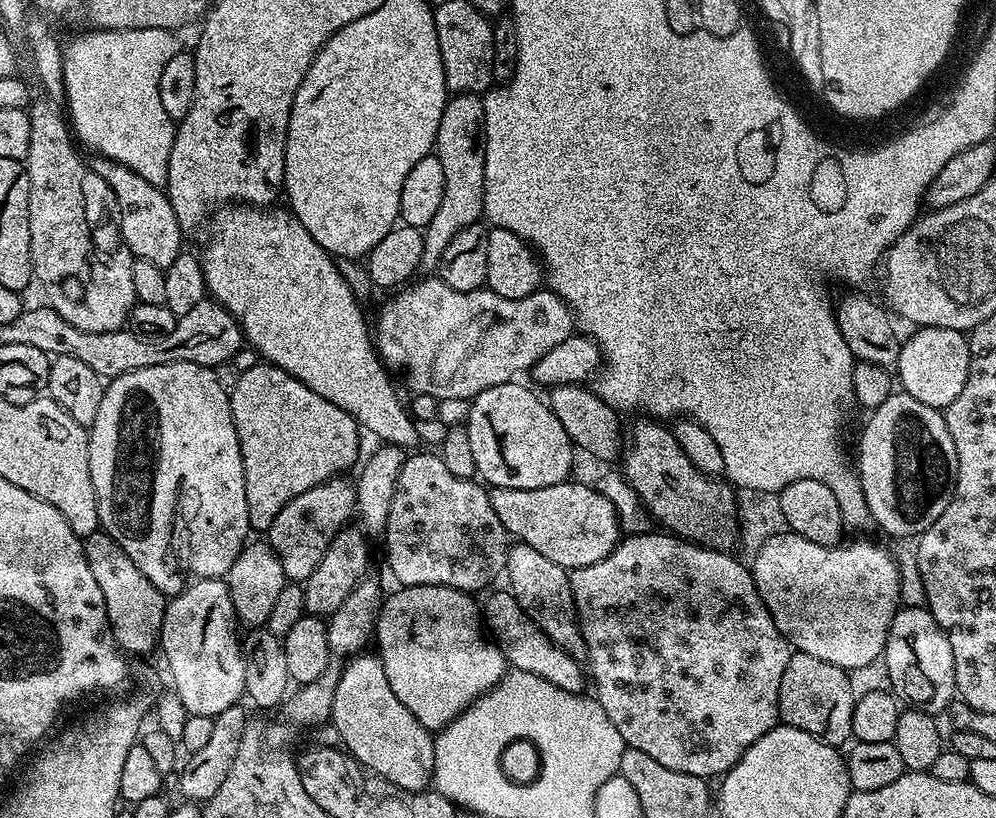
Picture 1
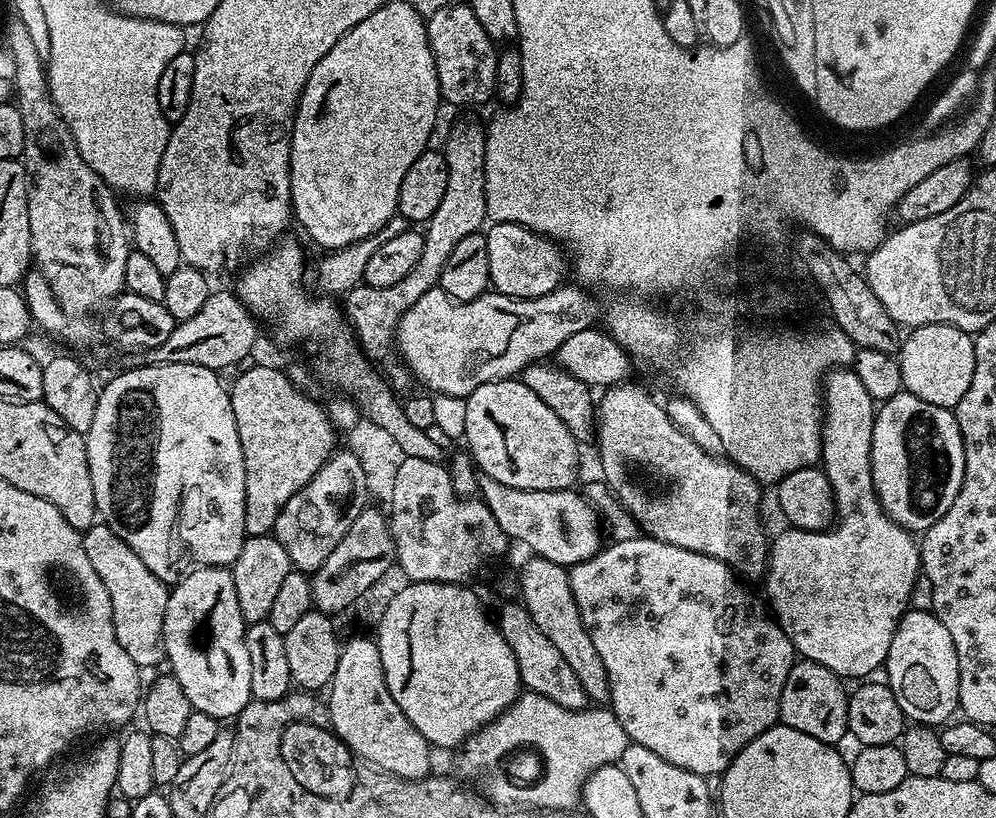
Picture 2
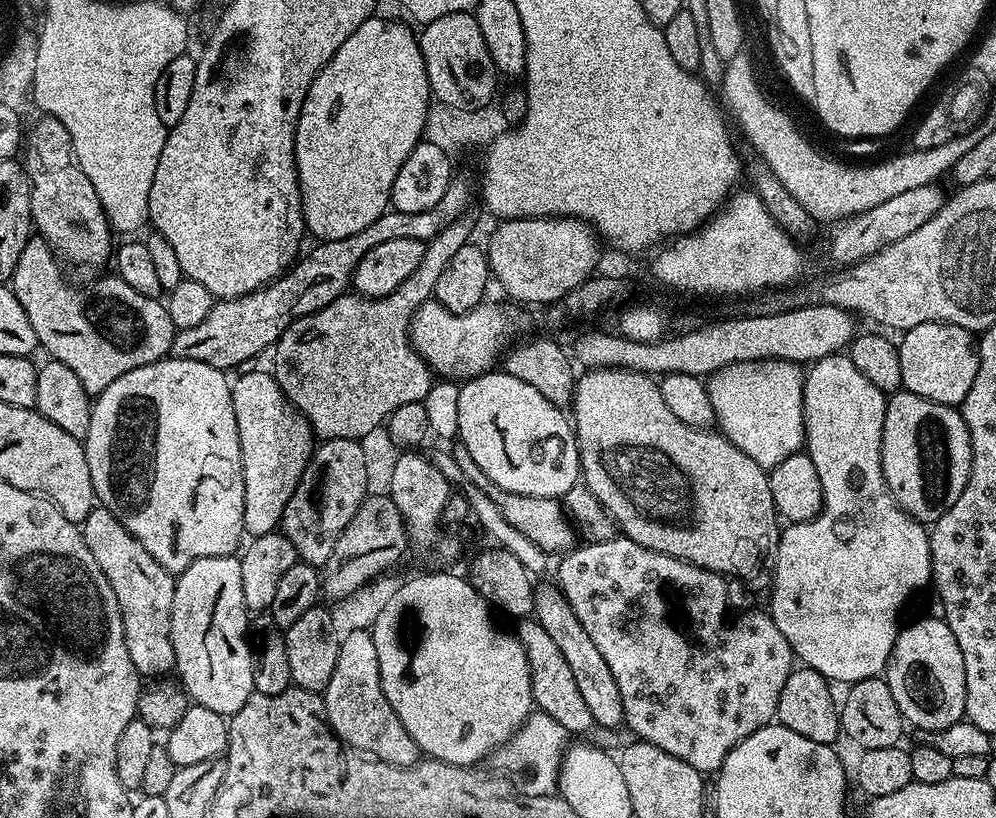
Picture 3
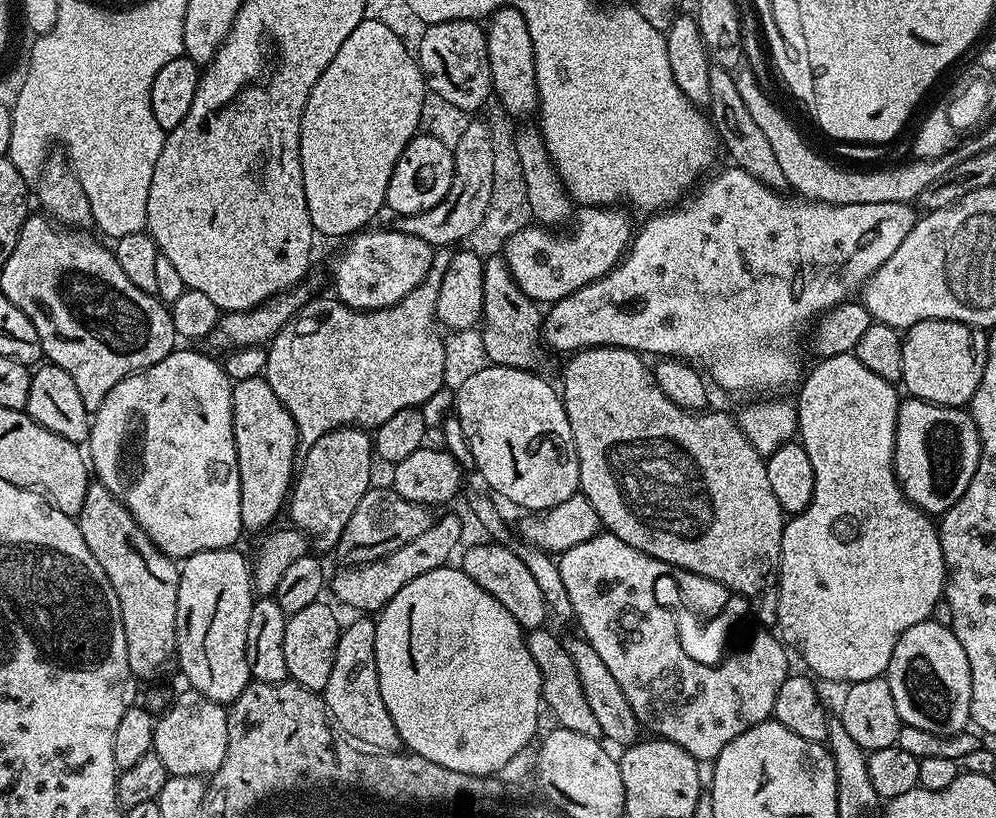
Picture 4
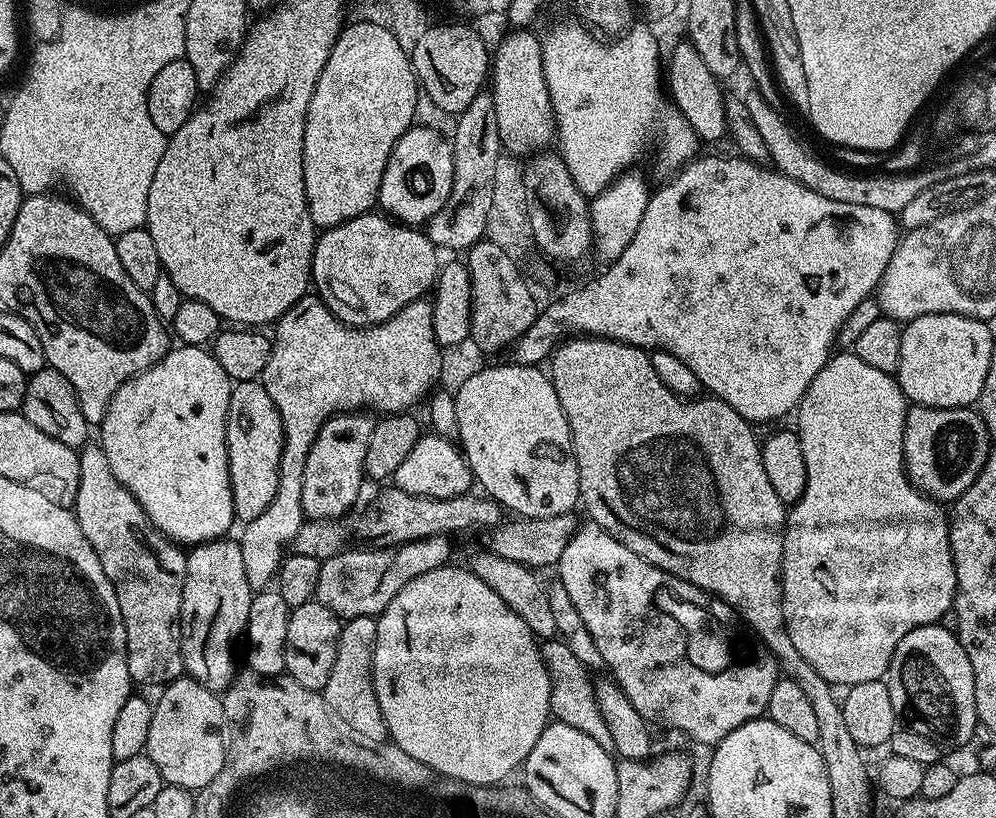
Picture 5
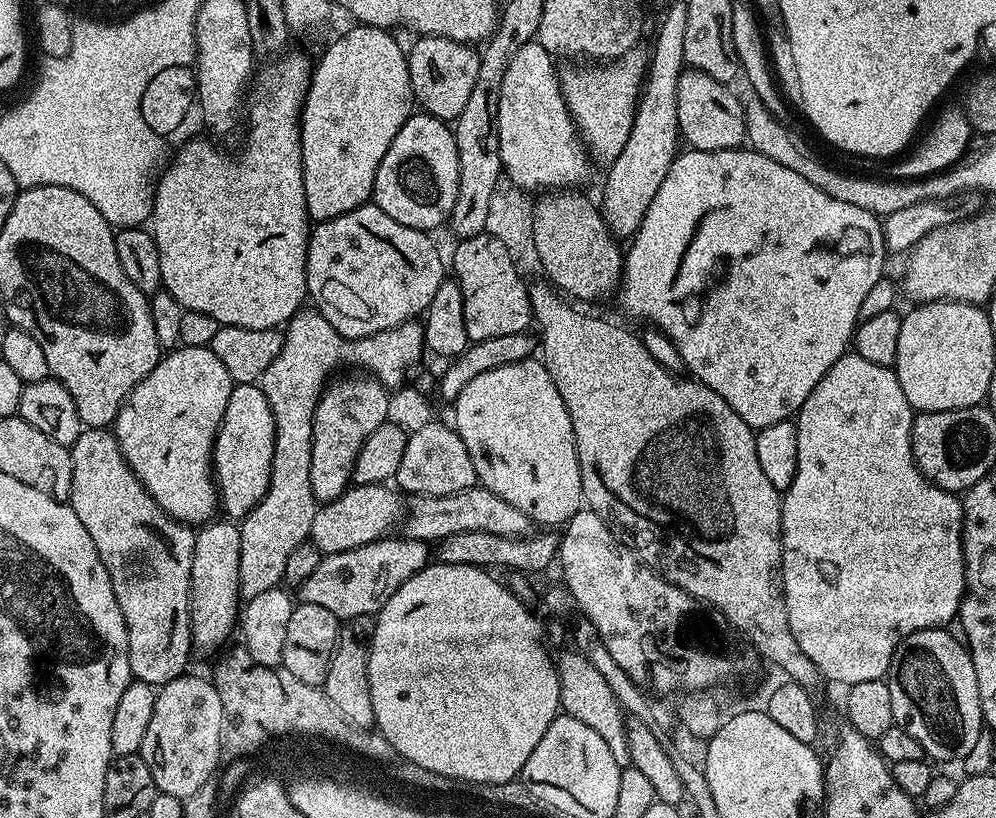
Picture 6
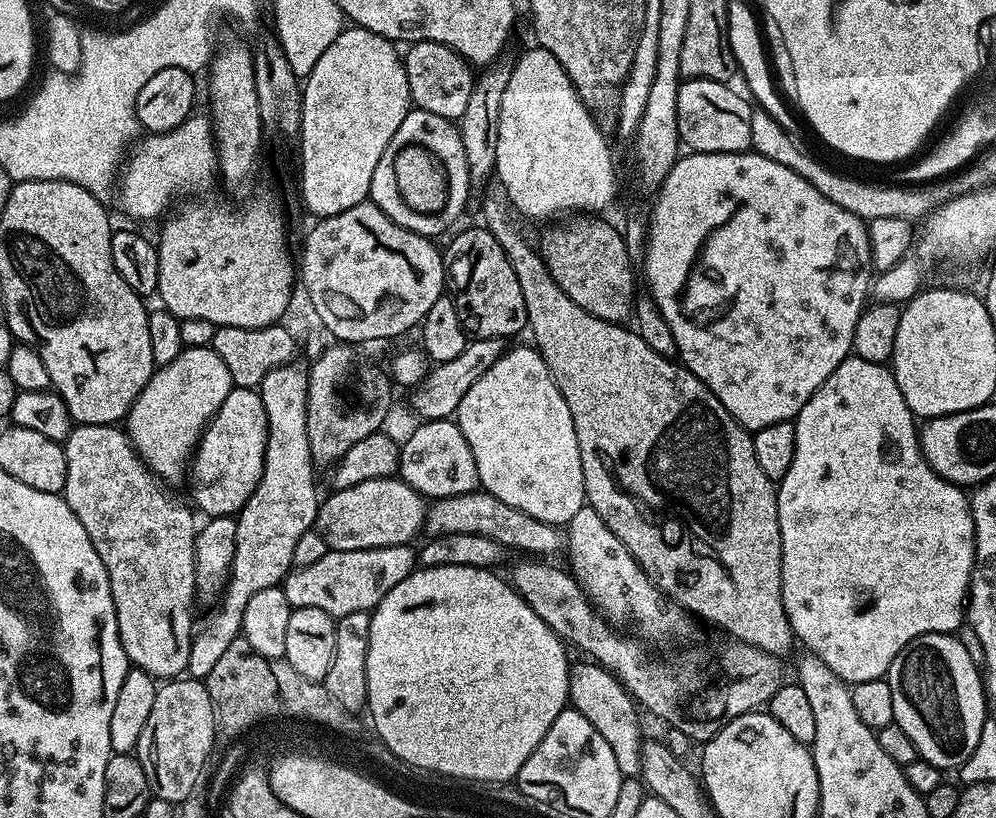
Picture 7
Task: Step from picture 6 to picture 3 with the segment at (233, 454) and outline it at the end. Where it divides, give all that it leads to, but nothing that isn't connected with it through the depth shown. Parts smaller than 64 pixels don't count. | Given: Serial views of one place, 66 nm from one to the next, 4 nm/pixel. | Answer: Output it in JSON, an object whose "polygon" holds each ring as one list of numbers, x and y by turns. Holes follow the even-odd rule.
{"polygon":[[271,371,243,372,231,381,232,401,242,454,242,522,245,533,254,537,277,531,286,502,290,502,313,454,314,433,305,416,284,397]]}

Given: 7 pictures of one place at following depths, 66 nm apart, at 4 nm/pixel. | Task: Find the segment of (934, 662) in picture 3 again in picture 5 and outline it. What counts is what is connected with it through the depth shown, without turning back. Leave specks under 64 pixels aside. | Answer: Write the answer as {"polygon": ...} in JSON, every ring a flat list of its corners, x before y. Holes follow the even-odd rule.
{"polygon":[[939,623,927,624,921,628,910,630,892,655,892,661,886,673,886,683,890,690,890,702,894,702,897,717,907,727,918,730,918,734,926,734,935,744,948,748,960,748,968,744,978,732,976,719,976,703,974,702,974,670,970,666,970,658,966,658,966,650,960,645,960,638,951,627,940,628]]}

